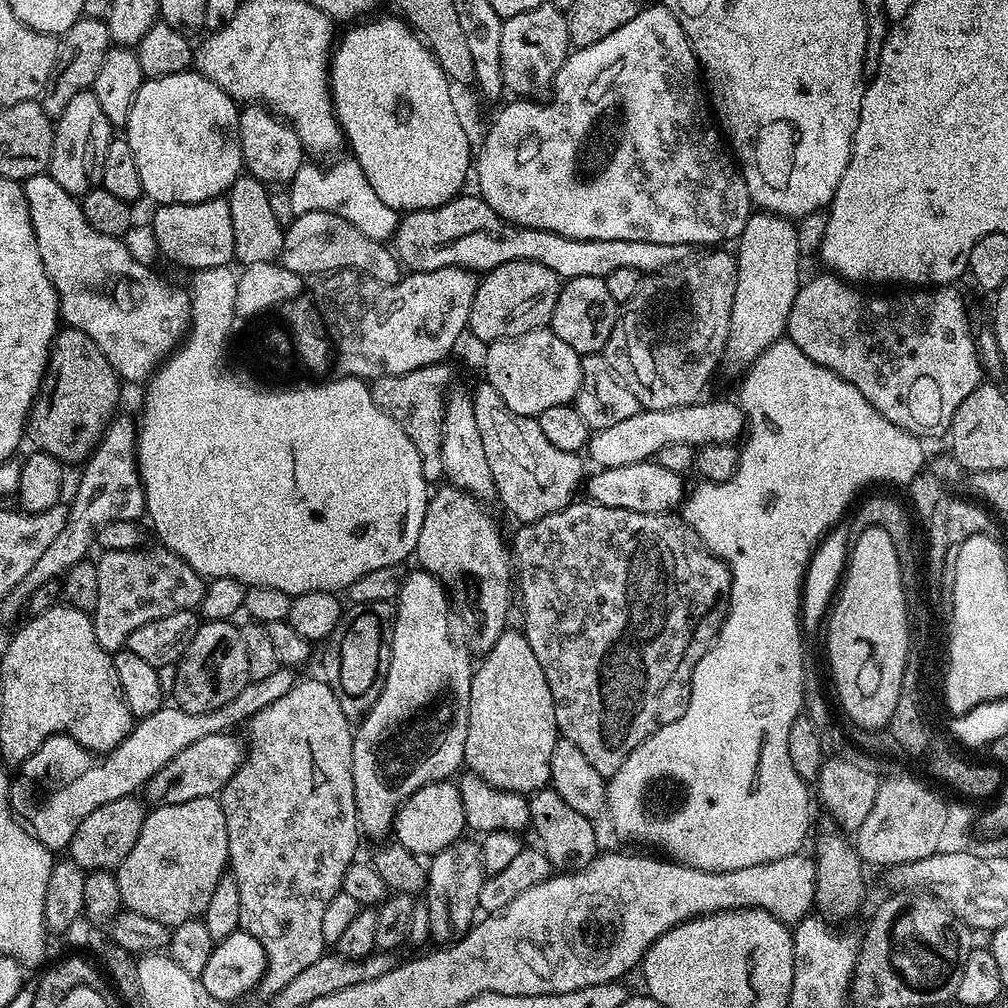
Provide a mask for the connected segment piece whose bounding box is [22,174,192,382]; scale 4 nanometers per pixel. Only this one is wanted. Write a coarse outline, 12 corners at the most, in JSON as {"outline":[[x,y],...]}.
{"outline":[[23,181],[60,318],[121,381],[183,341],[192,297]]}

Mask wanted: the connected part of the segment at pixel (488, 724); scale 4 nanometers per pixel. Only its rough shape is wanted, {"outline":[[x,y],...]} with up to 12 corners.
{"outline":[[521,631],[473,671],[464,764],[498,790],[550,781],[550,686]]}

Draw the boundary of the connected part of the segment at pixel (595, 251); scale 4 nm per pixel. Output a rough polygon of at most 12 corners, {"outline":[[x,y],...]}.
{"outline":[[479,194],[407,213],[405,269],[539,262],[561,281],[665,271],[683,244],[571,240],[510,224]]}

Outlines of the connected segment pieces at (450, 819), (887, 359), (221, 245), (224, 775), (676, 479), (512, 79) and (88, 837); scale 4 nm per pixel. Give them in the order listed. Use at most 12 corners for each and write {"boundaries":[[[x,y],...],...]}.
{"boundaries":[[[422,786],[396,812],[395,843],[431,858],[465,835],[460,789]],[[805,279],[786,329],[894,426],[947,433],[982,383],[952,286]],[[227,199],[162,204],[152,236],[187,270],[233,263]],[[207,735],[144,787],[152,804],[217,795],[240,768],[243,741]],[[651,459],[586,480],[593,504],[635,512],[681,507],[684,480]],[[549,2],[507,17],[505,89],[536,98],[568,61],[568,16]],[[123,796],[82,818],[67,855],[83,870],[119,868],[145,801]]]}

